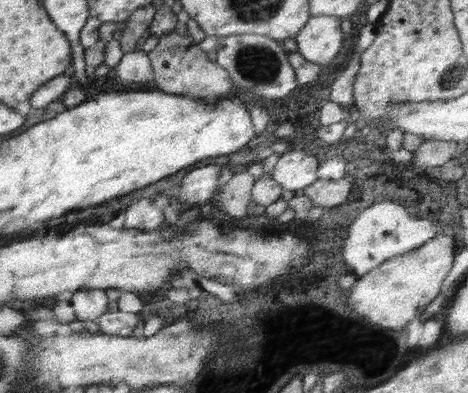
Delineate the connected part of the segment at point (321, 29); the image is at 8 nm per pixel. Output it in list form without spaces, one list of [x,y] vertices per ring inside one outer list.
[[[334,16],[314,17],[304,26],[300,33],[294,37],[297,42],[297,51],[310,62],[318,64],[328,64],[330,60],[336,58],[336,54],[340,52],[342,40],[344,40],[344,32],[340,30],[340,20]]]

